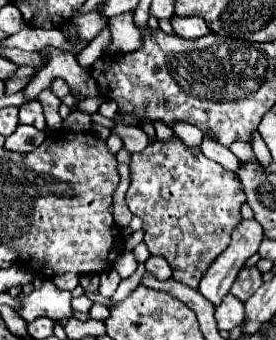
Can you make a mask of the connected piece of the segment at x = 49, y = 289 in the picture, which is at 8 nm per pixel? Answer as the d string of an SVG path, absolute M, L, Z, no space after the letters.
M36 276L34 292L20 300L18 314L26 322L32 322L34 318L40 318L40 316L46 316L58 322L70 320L74 316L70 300L72 300L72 292L56 288L50 278Z

